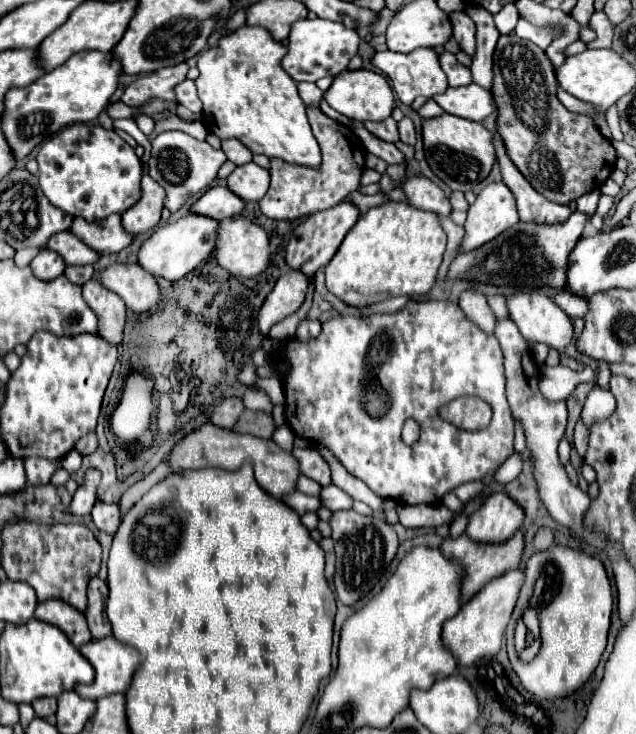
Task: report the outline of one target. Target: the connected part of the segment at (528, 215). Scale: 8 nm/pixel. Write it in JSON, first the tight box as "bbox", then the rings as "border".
{"bbox":[484,116,572,224],"border":[[[488,116],[484,120],[484,126],[488,130],[494,132],[494,144],[496,144],[496,156],[500,160],[500,168],[502,168],[502,180],[504,184],[512,190],[512,194],[516,196],[516,204],[518,204],[518,214],[522,222],[536,222],[536,224],[562,224],[570,218],[572,210],[568,206],[562,204],[554,204],[546,198],[542,198],[530,184],[526,178],[522,178],[522,174],[514,168],[514,164],[510,162],[510,158],[506,156],[504,144],[500,140],[500,136],[496,134],[494,128],[494,116]]]}

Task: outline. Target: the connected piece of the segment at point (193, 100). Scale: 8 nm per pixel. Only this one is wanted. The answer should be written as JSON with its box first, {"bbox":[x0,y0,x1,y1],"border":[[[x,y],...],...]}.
{"bbox":[174,80,202,114],"border":[[[192,80],[180,82],[178,88],[174,88],[174,92],[176,92],[176,100],[178,100],[180,106],[184,106],[184,108],[196,112],[196,114],[202,112],[202,102],[196,94],[196,84]]]}

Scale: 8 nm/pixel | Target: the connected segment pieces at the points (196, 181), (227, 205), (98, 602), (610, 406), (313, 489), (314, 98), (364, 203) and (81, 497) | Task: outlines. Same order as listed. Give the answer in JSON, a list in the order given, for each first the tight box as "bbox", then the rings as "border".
[{"bbox":[148,130,226,212],"border":[[[170,130],[162,132],[152,140],[152,156],[148,160],[150,176],[166,190],[166,208],[170,212],[178,212],[178,208],[196,192],[206,190],[212,180],[216,180],[220,166],[226,162],[222,150],[212,148],[204,140],[196,140],[186,132]]]},{"bbox":[192,186,246,220],"border":[[[214,186],[192,206],[192,212],[202,216],[212,216],[216,220],[224,220],[224,218],[240,216],[244,206],[246,206],[244,200],[238,198],[232,190],[224,186]]]},{"bbox":[86,576,112,638],"border":[[[94,576],[88,586],[88,608],[86,608],[86,618],[88,618],[92,638],[112,636],[112,626],[110,626],[106,612],[104,612],[106,598],[100,592],[100,588],[106,588],[106,582],[100,580],[98,576]]]},{"bbox":[580,386,614,427],"border":[[[594,386],[588,394],[580,420],[582,420],[588,427],[597,421],[608,417],[614,410],[614,396],[608,390],[602,390],[600,386]]]},{"bbox":[296,476,322,496],"border":[[[300,476],[296,488],[300,492],[304,492],[304,494],[310,494],[310,496],[320,496],[320,492],[322,492],[322,486],[318,482],[314,482],[314,480],[308,480],[306,476]]]},{"bbox":[298,82,322,106],"border":[[[298,82],[298,90],[300,90],[300,96],[302,96],[302,100],[306,102],[306,104],[314,104],[314,106],[318,106],[318,102],[320,102],[320,98],[322,98],[322,90],[316,86],[316,84],[312,84],[312,82]]]},{"bbox":[348,190,386,212],"border":[[[356,190],[354,194],[350,194],[350,196],[348,196],[348,200],[356,202],[356,204],[358,204],[358,208],[360,208],[360,212],[366,212],[368,208],[372,208],[372,206],[378,206],[378,204],[386,202],[386,196],[384,196],[382,192],[374,194],[374,196],[364,196],[364,194],[360,194],[360,192]]]},{"bbox":[70,468,100,514],"border":[[[88,468],[84,474],[84,482],[80,484],[80,488],[76,490],[76,494],[72,496],[72,506],[70,510],[74,514],[88,514],[92,504],[96,502],[96,490],[100,484],[100,470],[98,468]]]}]

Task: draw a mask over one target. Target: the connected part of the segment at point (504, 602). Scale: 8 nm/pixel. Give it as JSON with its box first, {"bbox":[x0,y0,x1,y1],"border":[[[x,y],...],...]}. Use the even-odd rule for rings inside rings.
{"bbox":[442,570,522,668],"border":[[[510,570],[502,574],[500,578],[494,578],[490,584],[486,584],[472,600],[468,600],[460,612],[446,620],[442,626],[442,644],[444,648],[456,658],[458,668],[472,666],[474,662],[482,660],[484,656],[494,656],[502,646],[502,636],[506,632],[508,620],[512,616],[518,588],[522,586],[522,570]]]}

